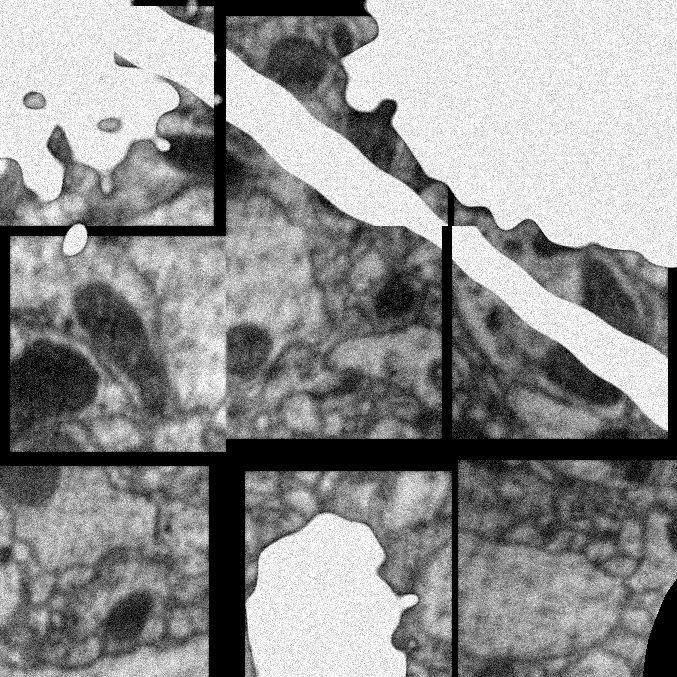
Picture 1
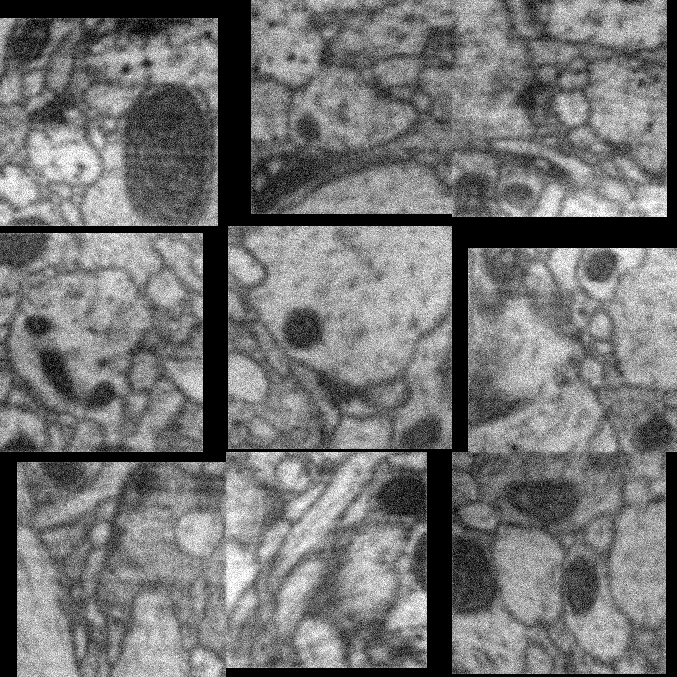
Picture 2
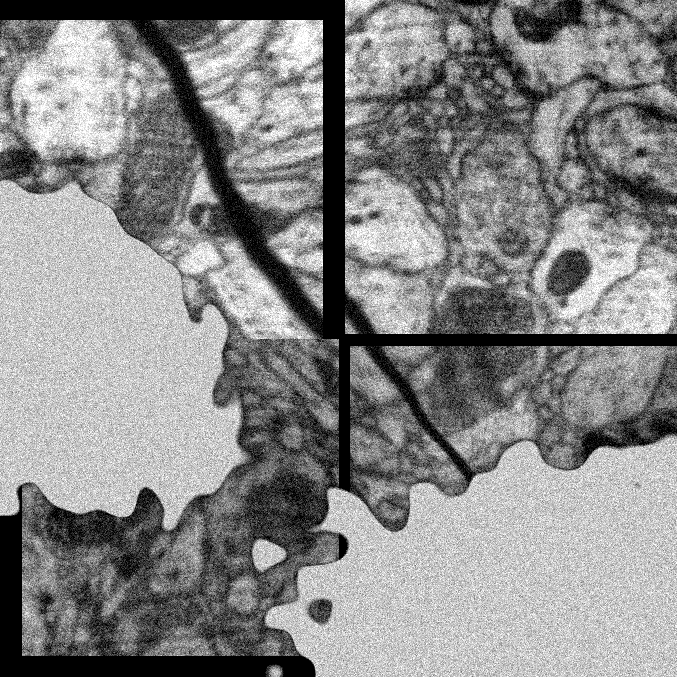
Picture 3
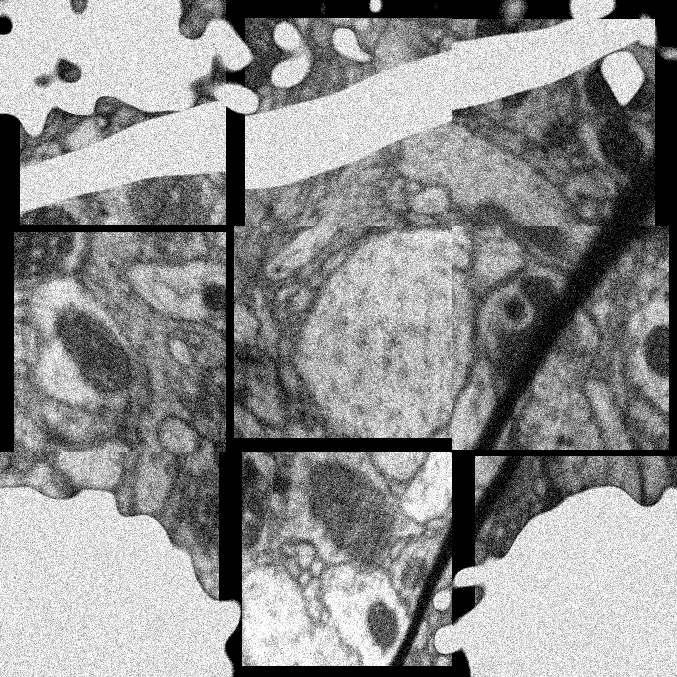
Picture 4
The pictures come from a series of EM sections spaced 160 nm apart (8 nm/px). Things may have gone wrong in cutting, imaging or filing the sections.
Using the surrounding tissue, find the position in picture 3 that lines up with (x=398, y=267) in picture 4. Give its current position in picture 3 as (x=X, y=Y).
(x=249, y=305)

